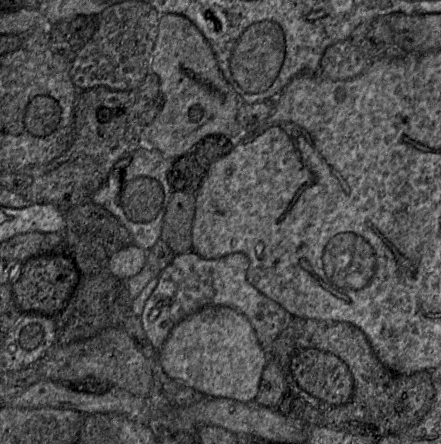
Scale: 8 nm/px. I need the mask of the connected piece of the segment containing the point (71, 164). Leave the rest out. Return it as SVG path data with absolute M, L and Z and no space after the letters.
M107 87L78 92L72 145L49 164L26 167L20 171L32 179L24 198L31 204L51 204L62 213L90 200L114 166L145 144L146 128L142 124L142 113L148 101L153 99L143 98L137 91Z

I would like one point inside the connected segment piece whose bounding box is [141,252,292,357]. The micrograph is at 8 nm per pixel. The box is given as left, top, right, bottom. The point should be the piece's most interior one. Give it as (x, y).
(189, 283)

